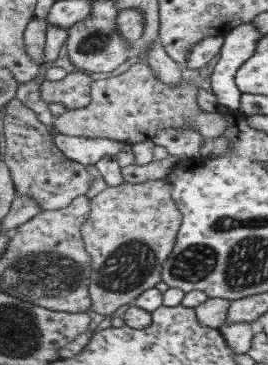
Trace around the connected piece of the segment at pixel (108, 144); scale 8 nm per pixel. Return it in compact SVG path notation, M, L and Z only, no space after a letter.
M56 132L53 135L56 146L72 160L84 166L97 165L104 155L116 155L118 152L131 151L132 145L110 139L92 139L90 137L68 136Z

